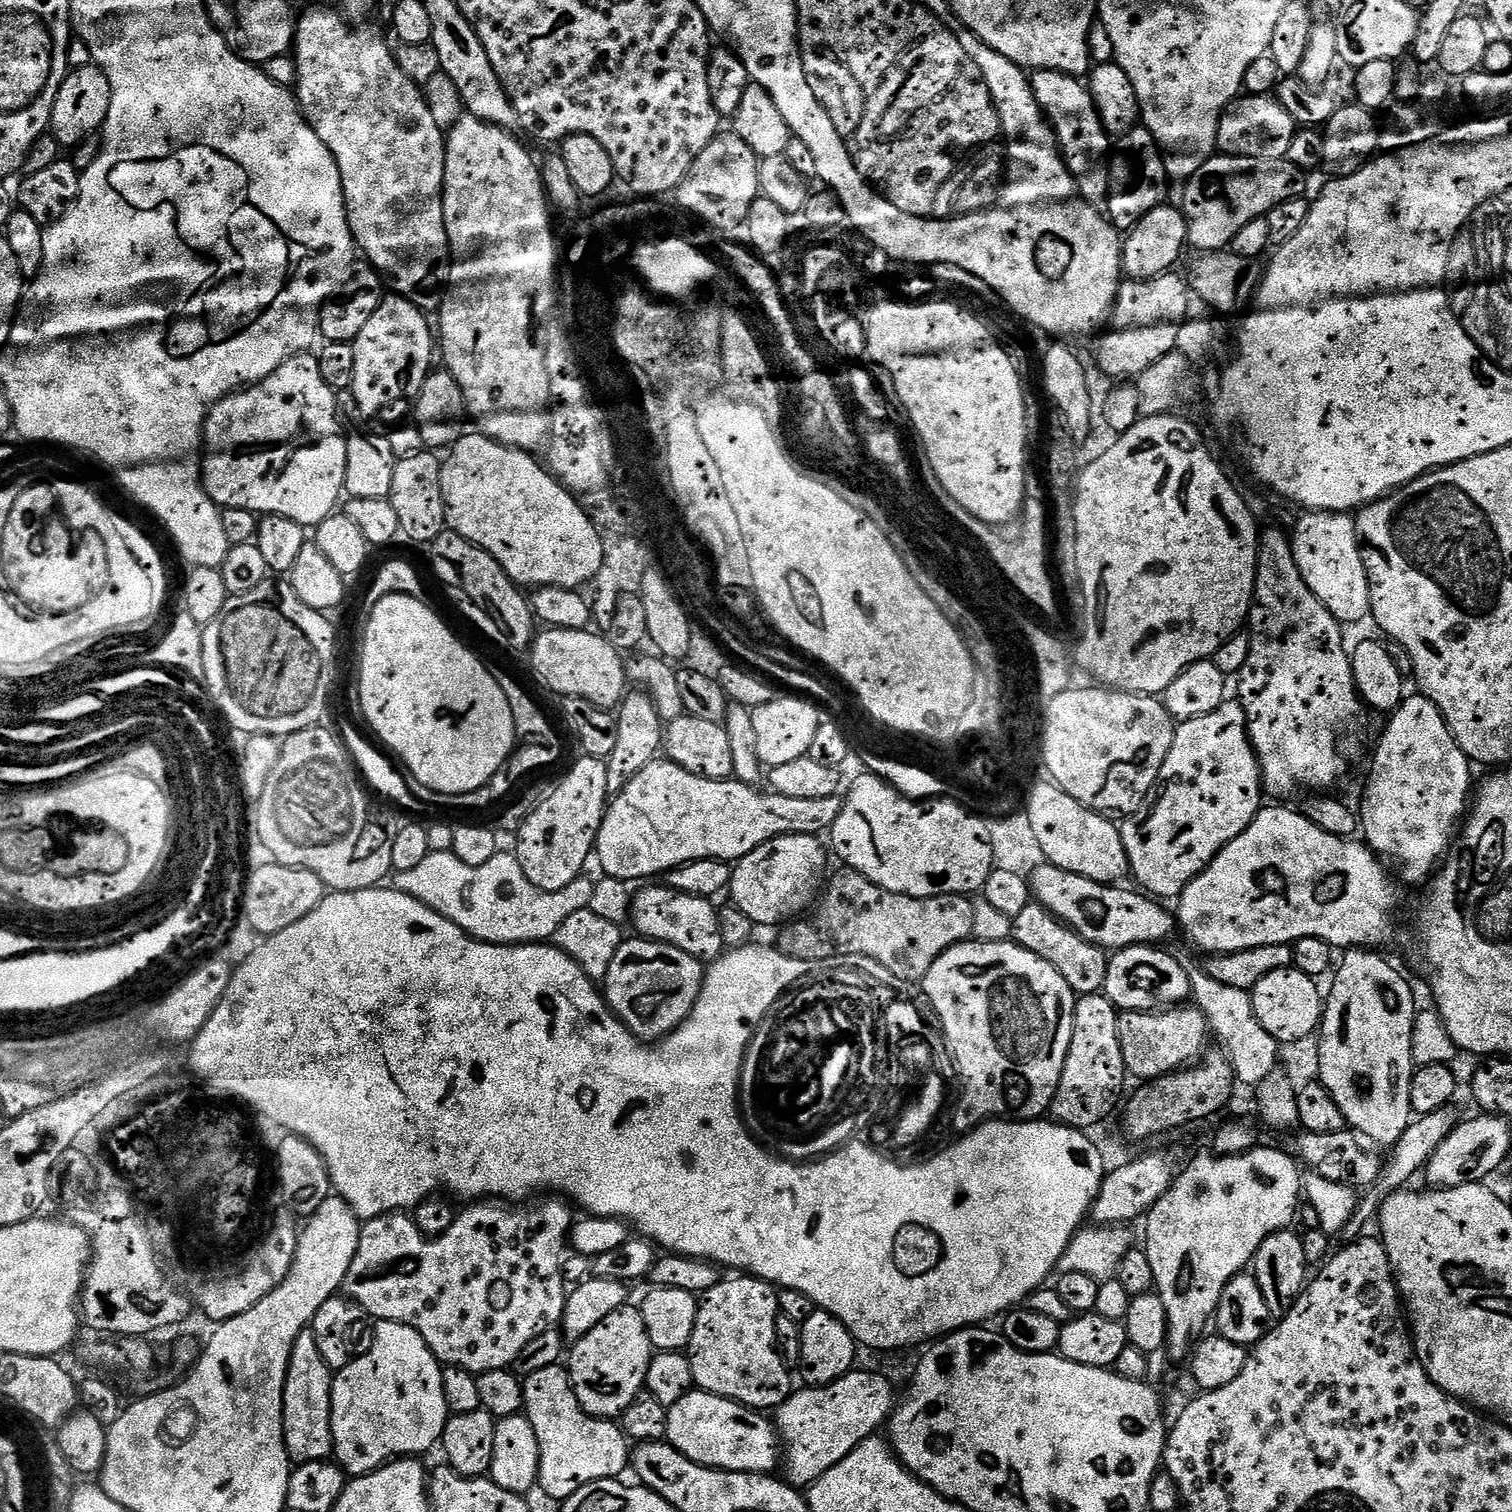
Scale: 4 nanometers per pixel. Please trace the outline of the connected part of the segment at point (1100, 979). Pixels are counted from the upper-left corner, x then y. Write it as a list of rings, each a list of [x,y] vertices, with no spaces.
[[[1030,903],[1026,910],[1022,910],[1022,914],[1012,917],[1011,939],[1018,946],[1030,950],[1030,954],[1038,954],[1042,962],[1050,962],[1050,966],[1054,966],[1054,970],[1058,970],[1058,974],[1066,978],[1070,990],[1077,997],[1094,996],[1103,989],[1109,953],[1086,942],[1073,928],[1067,928],[1062,921],[1051,916],[1041,904]]]

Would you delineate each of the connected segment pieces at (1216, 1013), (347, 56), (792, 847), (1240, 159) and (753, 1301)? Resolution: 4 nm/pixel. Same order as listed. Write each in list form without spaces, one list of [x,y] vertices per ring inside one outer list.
[[[1188,968],[1188,981],[1191,986],[1191,999],[1195,1007],[1208,1020],[1211,1033],[1220,1038],[1223,1049],[1239,1085],[1246,1084],[1255,1087],[1268,1077],[1277,1067],[1280,1043],[1265,1030],[1254,1014],[1252,995],[1249,992],[1237,990],[1232,986],[1223,986],[1203,968]]]
[[[316,8],[297,19],[294,95],[300,101],[304,119],[338,162],[352,239],[363,259],[380,273],[395,295],[403,296],[421,310],[439,309],[449,285],[450,267],[444,221],[445,129],[434,118],[421,85],[402,74],[395,51],[390,44],[388,48],[383,34],[372,22],[353,26],[336,12]]]
[[[789,834],[773,836],[771,840],[750,850],[750,854],[735,861],[732,869],[731,903],[742,910],[742,914],[746,914],[746,918],[750,918],[756,926],[780,926],[797,919],[813,903],[825,879],[824,848],[820,842],[815,836]]]
[[[1217,154],[1210,157],[1206,166],[1198,170],[1188,179],[1184,185],[1184,203],[1182,211],[1188,223],[1188,244],[1196,247],[1197,253],[1218,252],[1227,249],[1231,245],[1234,234],[1242,230],[1242,226],[1247,226],[1255,220],[1262,220],[1267,216],[1278,202],[1286,202],[1290,198],[1304,196],[1304,180],[1306,174],[1294,162],[1287,158],[1283,160],[1271,160],[1270,158],[1250,158],[1249,156],[1226,156]]]
[[[740,1274],[735,1278],[737,1280],[721,1279],[720,1284],[703,1293],[699,1301],[694,1334],[690,1334],[686,1349],[692,1382],[701,1392],[736,1400],[747,1408],[775,1410],[788,1401],[794,1391],[792,1376],[788,1373],[791,1372],[789,1365],[785,1364],[776,1343],[776,1318],[780,1315],[778,1292],[773,1285],[765,1280],[757,1280],[755,1276]]]

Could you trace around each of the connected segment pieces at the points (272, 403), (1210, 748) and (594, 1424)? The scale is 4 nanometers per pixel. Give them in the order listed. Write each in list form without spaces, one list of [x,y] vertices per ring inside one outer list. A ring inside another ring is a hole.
[[[311,351],[298,352],[295,356],[286,358],[278,370],[265,380],[259,380],[256,384],[249,384],[247,388],[241,388],[238,392],[232,392],[229,396],[223,396],[214,407],[208,411],[208,417],[204,420],[204,438],[202,441],[202,483],[208,491],[208,497],[221,509],[241,508],[259,514],[261,517],[281,516],[290,518],[290,522],[298,522],[305,530],[315,529],[324,519],[337,511],[340,496],[345,495],[344,479],[346,478],[346,432],[340,429],[340,420],[336,417],[337,393],[332,391],[326,382],[322,382],[322,370],[318,370],[316,356]]]
[[[1225,699],[1218,710],[1202,714],[1202,718],[1183,721],[1176,729],[1174,746],[1170,746],[1170,754],[1166,754],[1156,785],[1149,790],[1140,809],[1127,817],[1120,828],[1131,875],[1136,875],[1141,884],[1137,885],[1153,898],[1175,901],[1186,885],[1202,874],[1213,858],[1250,826],[1262,807],[1260,796],[1260,761],[1248,741],[1246,718],[1239,702]]]
[[[563,1363],[551,1364],[542,1370],[534,1370],[523,1377],[524,1406],[523,1415],[528,1417],[540,1447],[539,1491],[544,1491],[555,1502],[563,1502],[590,1482],[614,1480],[623,1477],[630,1464],[630,1441],[624,1429],[615,1419],[592,1416],[580,1405],[576,1391],[572,1389],[571,1375]]]

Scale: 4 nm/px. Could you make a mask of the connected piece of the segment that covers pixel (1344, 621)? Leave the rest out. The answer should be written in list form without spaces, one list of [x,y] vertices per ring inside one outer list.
[[[1305,511],[1304,516],[1296,524],[1296,529],[1291,529],[1290,539],[1294,550],[1294,562],[1298,562],[1298,574],[1310,586],[1314,598],[1330,610],[1330,614],[1339,620],[1341,625],[1356,624],[1359,620],[1368,620],[1372,611],[1370,602],[1370,586],[1364,559],[1360,553],[1360,540],[1356,537],[1356,521],[1346,512],[1310,512]]]

